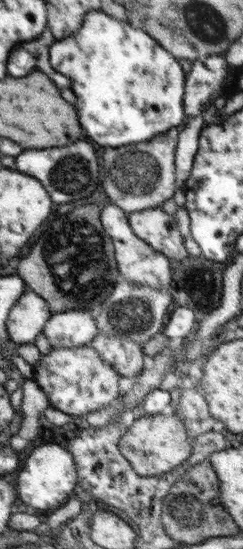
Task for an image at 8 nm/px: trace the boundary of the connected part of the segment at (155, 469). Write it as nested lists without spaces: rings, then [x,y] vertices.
[[[146,415],[134,421],[122,435],[119,442],[120,452],[128,459],[133,469],[142,476],[168,474],[189,459],[192,442],[188,427],[180,415]]]

